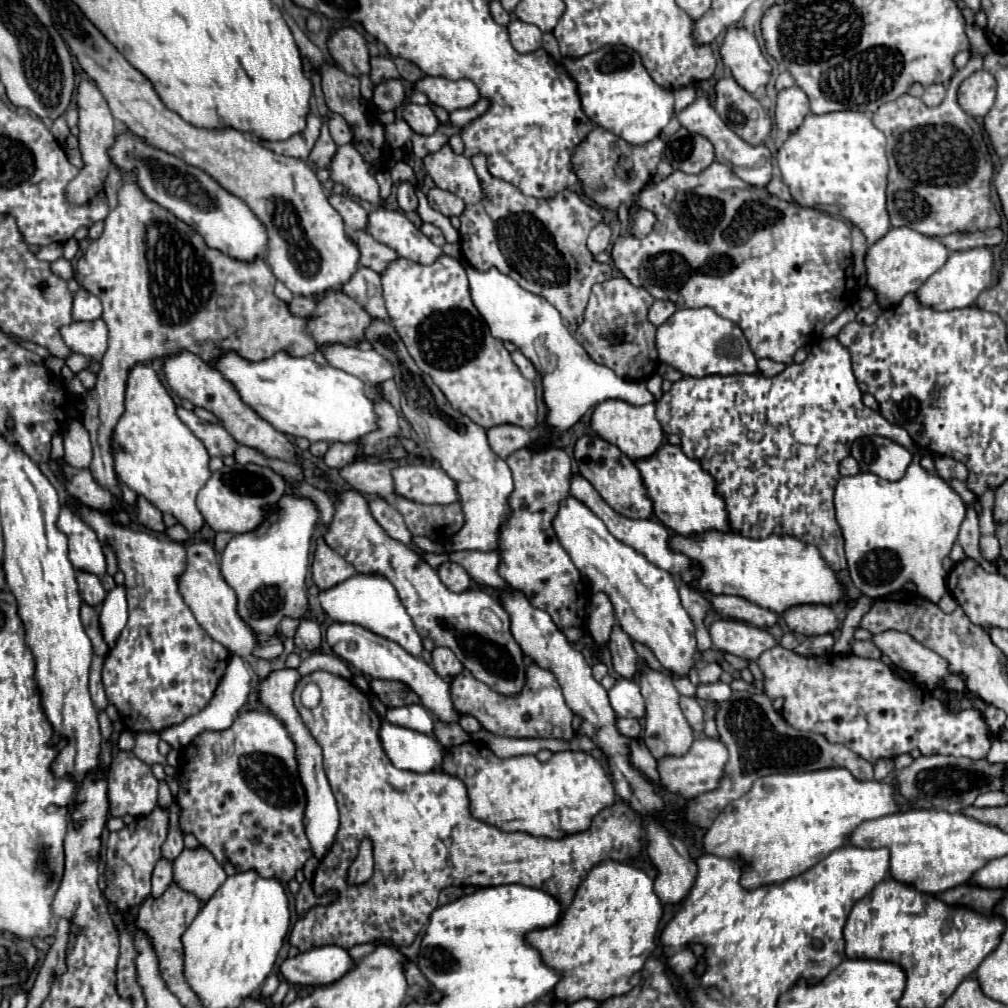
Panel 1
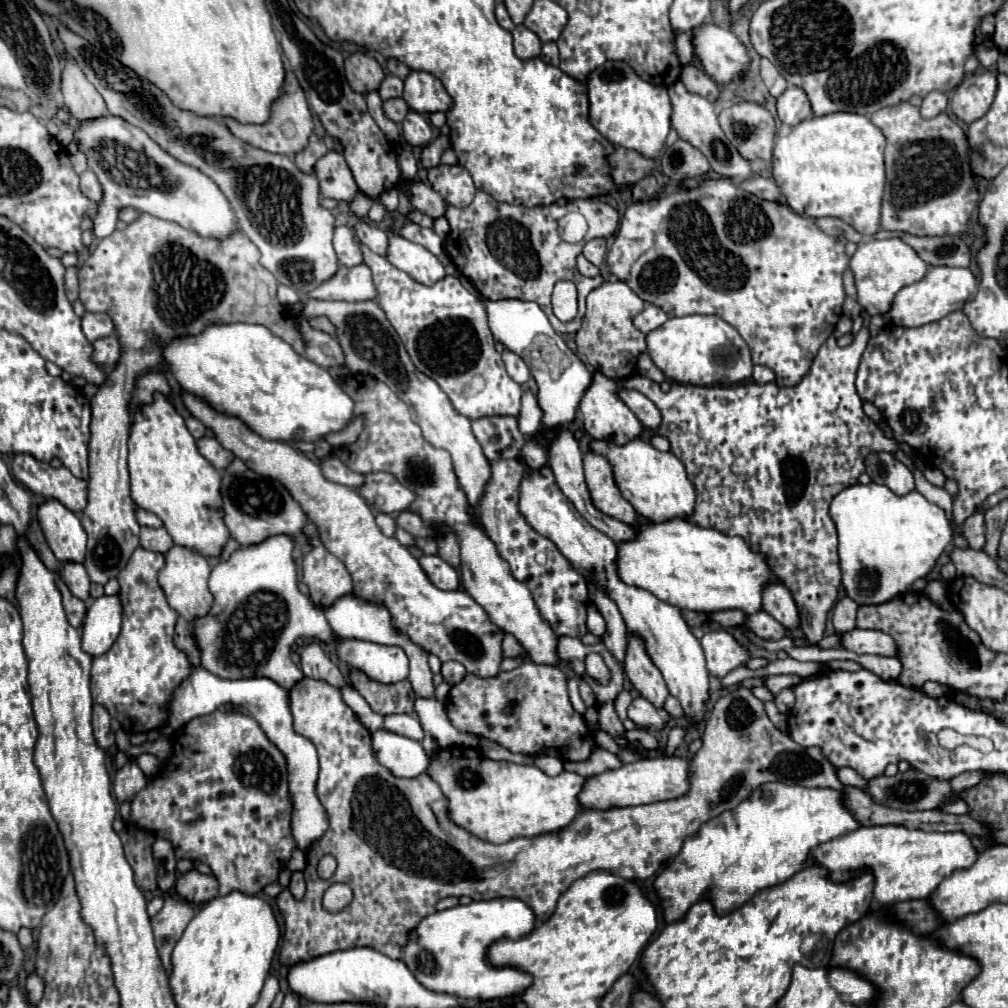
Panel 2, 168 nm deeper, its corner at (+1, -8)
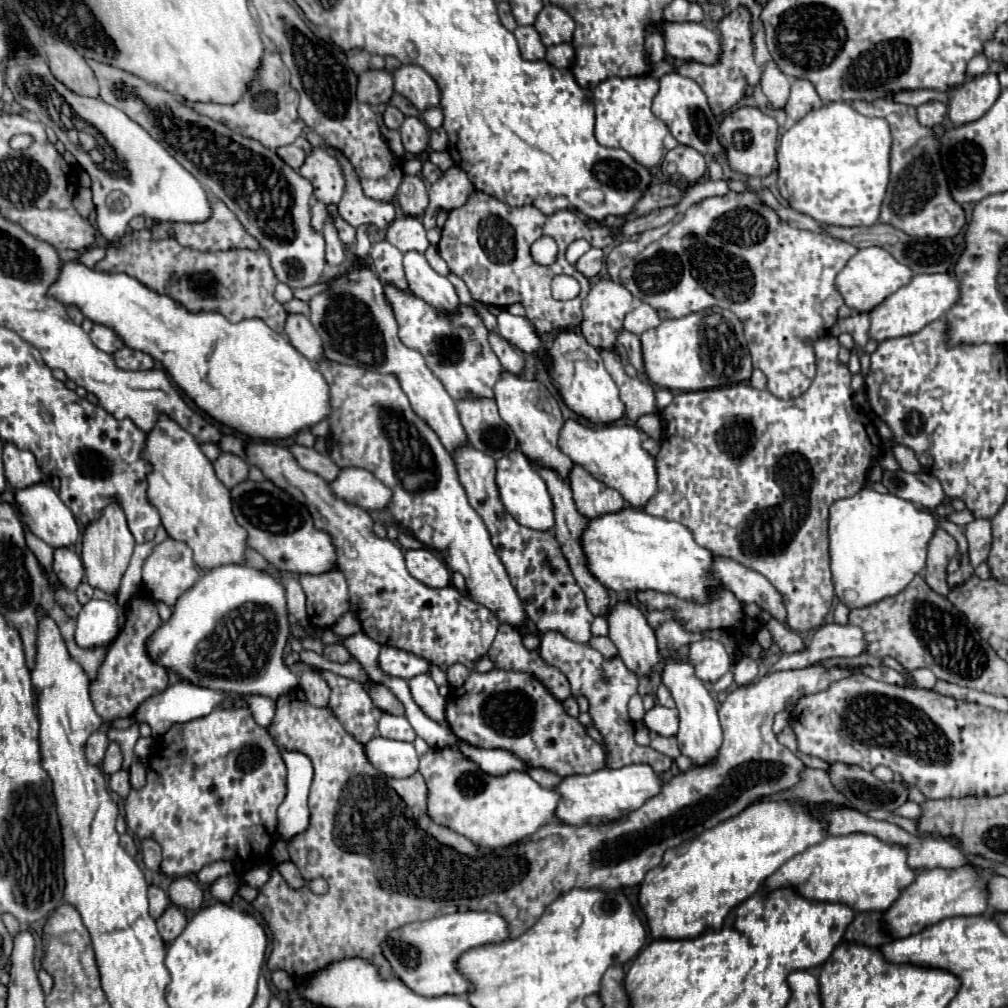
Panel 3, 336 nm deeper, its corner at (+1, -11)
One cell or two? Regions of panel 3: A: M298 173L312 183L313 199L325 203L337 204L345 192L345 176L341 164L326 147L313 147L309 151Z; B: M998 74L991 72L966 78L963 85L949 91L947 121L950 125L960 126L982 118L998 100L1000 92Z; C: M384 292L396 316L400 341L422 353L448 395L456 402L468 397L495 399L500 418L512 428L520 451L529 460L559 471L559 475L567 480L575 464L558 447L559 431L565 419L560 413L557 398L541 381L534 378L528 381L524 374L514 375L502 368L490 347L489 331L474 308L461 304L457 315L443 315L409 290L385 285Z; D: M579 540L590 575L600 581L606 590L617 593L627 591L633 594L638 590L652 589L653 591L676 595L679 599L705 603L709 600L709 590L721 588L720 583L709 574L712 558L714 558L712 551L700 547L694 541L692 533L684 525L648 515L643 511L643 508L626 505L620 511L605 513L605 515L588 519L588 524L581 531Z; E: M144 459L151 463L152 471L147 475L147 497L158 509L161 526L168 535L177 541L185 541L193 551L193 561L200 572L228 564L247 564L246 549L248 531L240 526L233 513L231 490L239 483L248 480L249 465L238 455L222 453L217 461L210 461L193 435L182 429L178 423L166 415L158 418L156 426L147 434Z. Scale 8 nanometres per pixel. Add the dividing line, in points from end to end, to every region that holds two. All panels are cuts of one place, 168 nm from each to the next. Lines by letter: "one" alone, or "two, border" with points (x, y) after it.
A: one
B: one
C: two, border (503, 368), (493, 384), (493, 397)
D: one
E: two, border (213, 462), (212, 466), (215, 475), (230, 490)

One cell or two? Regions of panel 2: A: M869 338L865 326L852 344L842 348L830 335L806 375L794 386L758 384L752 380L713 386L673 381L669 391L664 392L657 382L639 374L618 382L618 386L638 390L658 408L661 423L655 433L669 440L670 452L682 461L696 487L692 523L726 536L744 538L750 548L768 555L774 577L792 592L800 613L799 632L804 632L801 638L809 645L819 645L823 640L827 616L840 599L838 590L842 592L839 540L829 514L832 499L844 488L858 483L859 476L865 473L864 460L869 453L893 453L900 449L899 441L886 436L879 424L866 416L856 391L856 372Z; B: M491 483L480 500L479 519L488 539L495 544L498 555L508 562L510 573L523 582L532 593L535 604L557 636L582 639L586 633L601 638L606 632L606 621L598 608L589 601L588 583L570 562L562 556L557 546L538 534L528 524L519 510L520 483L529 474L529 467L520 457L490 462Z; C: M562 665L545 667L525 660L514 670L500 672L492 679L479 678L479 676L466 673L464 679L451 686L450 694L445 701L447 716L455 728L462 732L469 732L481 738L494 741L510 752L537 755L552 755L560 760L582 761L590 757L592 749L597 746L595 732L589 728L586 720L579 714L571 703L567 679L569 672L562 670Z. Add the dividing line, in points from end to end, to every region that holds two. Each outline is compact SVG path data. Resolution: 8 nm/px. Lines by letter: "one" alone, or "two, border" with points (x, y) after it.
A: one
B: two, border (590, 602), (586, 608), (586, 629), (589, 632)
C: one

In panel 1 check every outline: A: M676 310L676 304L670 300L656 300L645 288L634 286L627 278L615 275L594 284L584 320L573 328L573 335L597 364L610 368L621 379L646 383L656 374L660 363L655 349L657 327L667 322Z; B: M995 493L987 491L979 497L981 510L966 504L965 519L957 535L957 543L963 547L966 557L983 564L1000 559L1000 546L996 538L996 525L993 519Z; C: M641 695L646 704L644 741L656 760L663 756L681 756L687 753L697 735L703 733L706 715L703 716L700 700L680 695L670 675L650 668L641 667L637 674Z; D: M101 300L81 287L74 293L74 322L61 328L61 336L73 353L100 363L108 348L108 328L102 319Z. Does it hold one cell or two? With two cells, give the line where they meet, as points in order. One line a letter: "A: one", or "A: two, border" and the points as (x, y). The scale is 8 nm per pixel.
A: two, border (654, 299), (648, 307), (647, 318), (656, 327)
B: two, border (978, 511), (978, 546), (983, 561)
C: two, border (680, 695), (680, 709), (695, 734)
D: two, border (101, 319), (87, 321), (74, 321)

